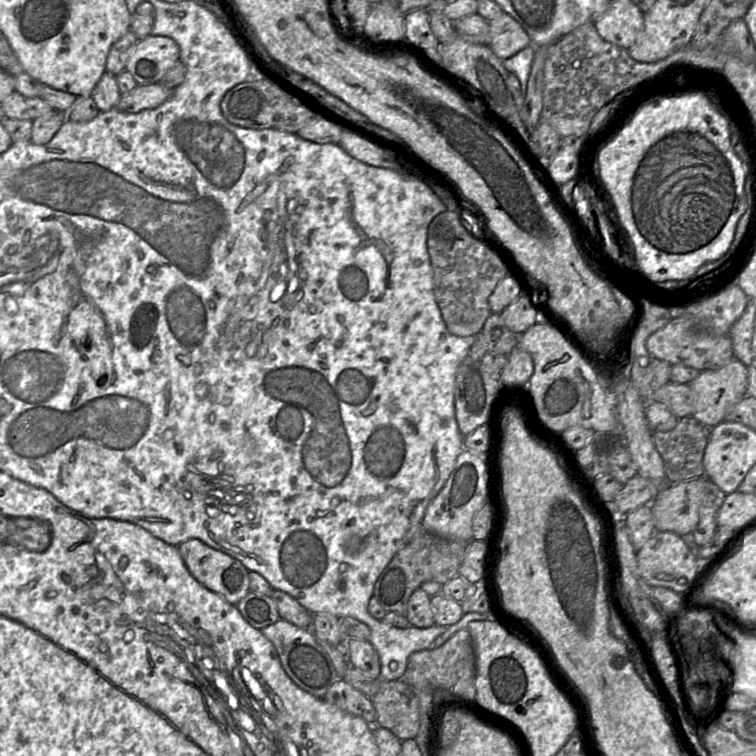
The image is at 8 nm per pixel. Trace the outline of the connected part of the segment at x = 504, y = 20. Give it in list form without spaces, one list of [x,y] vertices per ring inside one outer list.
[[[506,12],[489,20],[488,23],[489,47],[502,60],[512,57],[532,44],[521,24]]]

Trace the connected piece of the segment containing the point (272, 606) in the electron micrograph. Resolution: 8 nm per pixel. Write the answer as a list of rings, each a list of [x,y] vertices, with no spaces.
[[[249,592],[236,604],[236,607],[242,617],[258,630],[280,619],[276,603],[268,595]]]

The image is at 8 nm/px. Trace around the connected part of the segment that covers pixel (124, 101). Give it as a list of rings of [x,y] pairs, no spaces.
[[[160,83],[138,85],[131,92],[121,95],[114,109],[125,113],[138,113],[143,110],[153,109],[169,99],[174,89]]]

